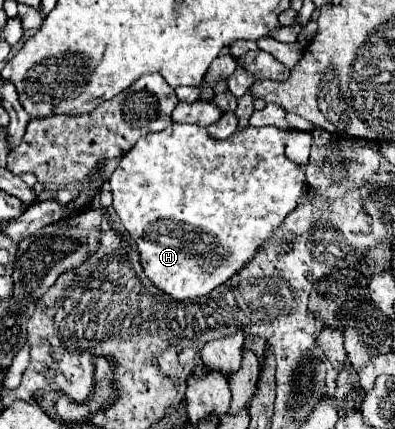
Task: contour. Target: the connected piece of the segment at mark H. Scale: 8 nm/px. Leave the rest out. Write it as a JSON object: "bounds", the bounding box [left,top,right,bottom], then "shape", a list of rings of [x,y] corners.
{"bounds":[108,125,304,301],"shape":[[[170,125],[160,133],[150,133],[150,135],[144,135],[142,139],[138,139],[138,143],[126,155],[122,155],[122,159],[120,159],[116,171],[112,173],[112,177],[108,179],[108,183],[110,183],[112,195],[114,195],[114,209],[122,221],[124,229],[128,231],[128,235],[136,241],[140,263],[142,263],[146,277],[152,281],[154,287],[162,289],[172,299],[186,301],[186,299],[198,299],[202,295],[208,295],[212,289],[226,283],[232,275],[236,275],[242,267],[246,267],[246,263],[250,263],[254,259],[254,255],[266,245],[266,241],[282,225],[286,215],[296,209],[298,199],[302,195],[304,177],[302,177],[302,169],[284,157],[282,133],[276,127],[258,127],[258,129],[246,127],[246,131],[238,131],[222,143],[214,143],[214,139],[210,139],[206,135],[206,129],[202,129],[202,127]]]}

